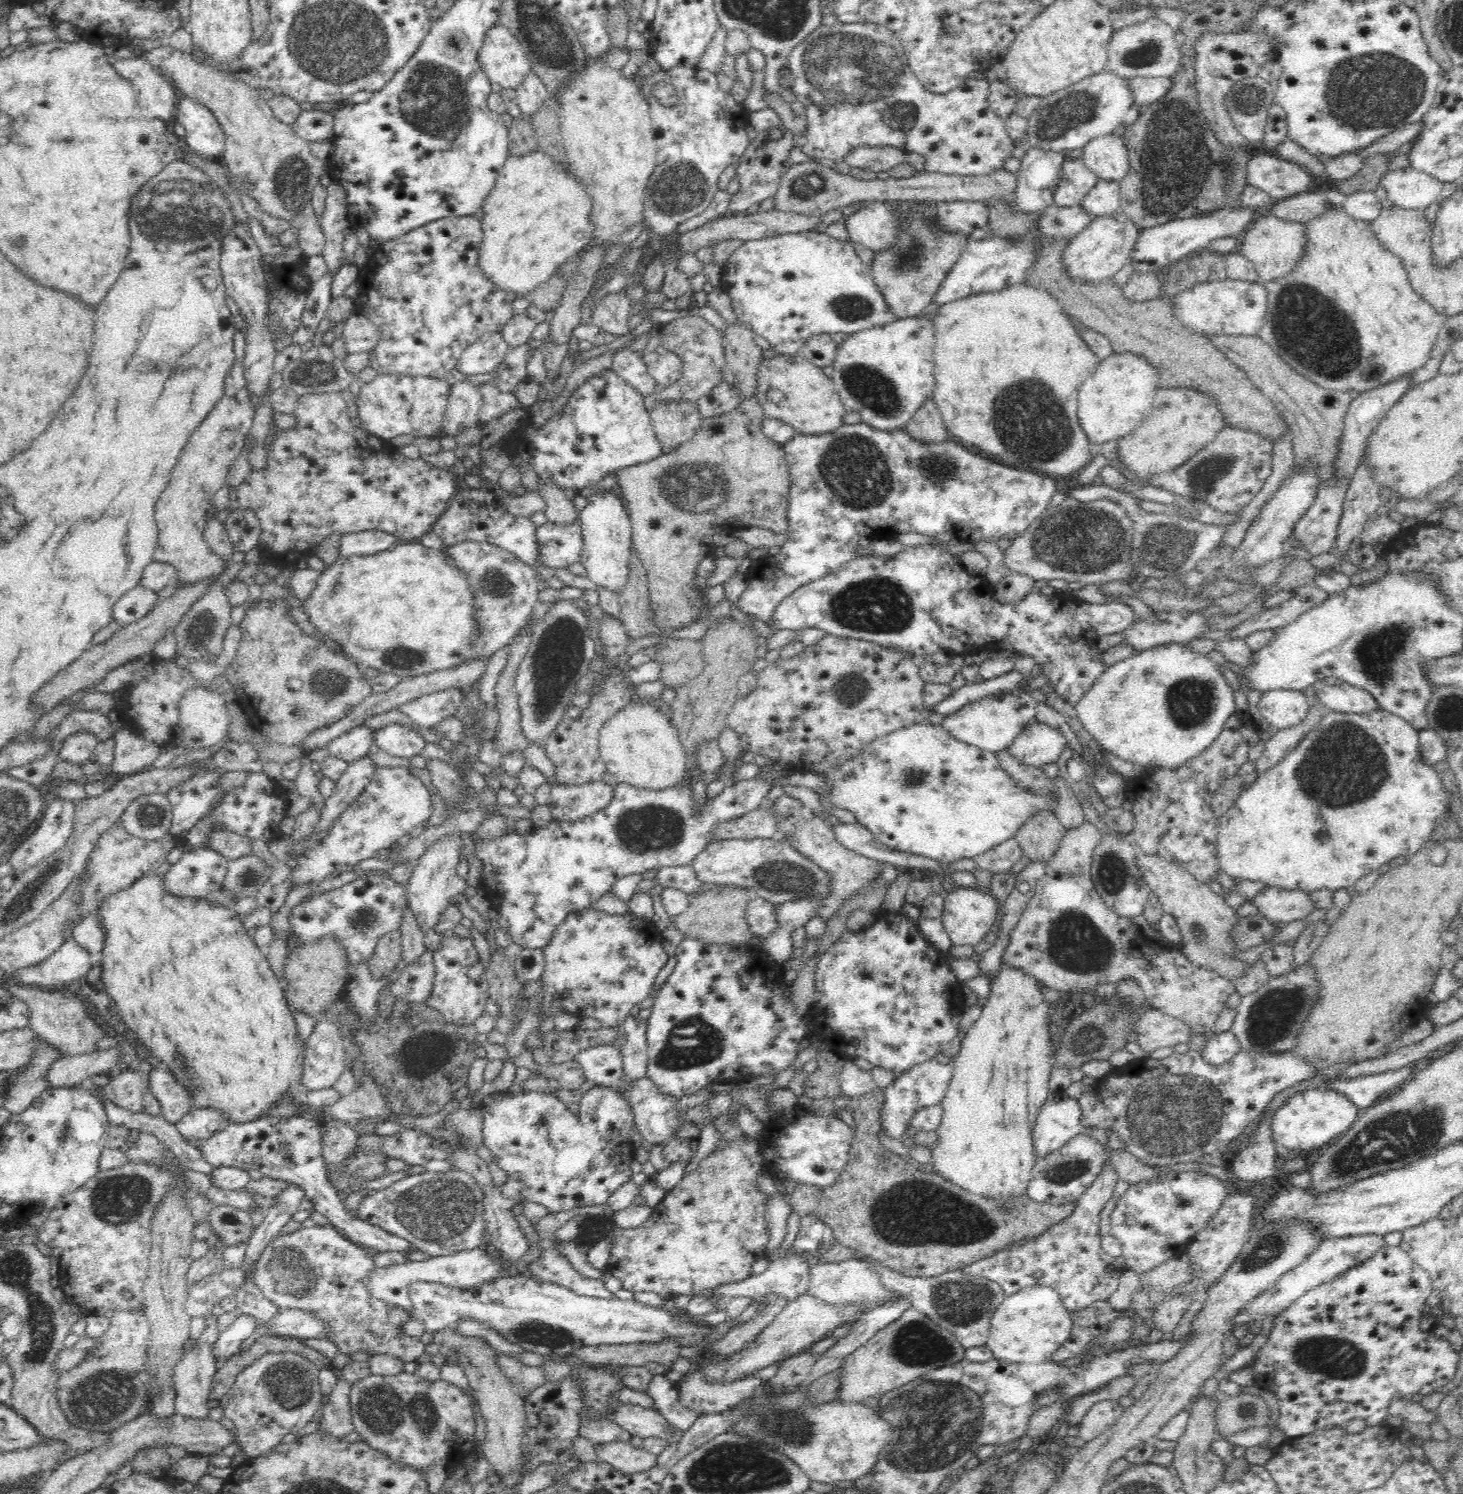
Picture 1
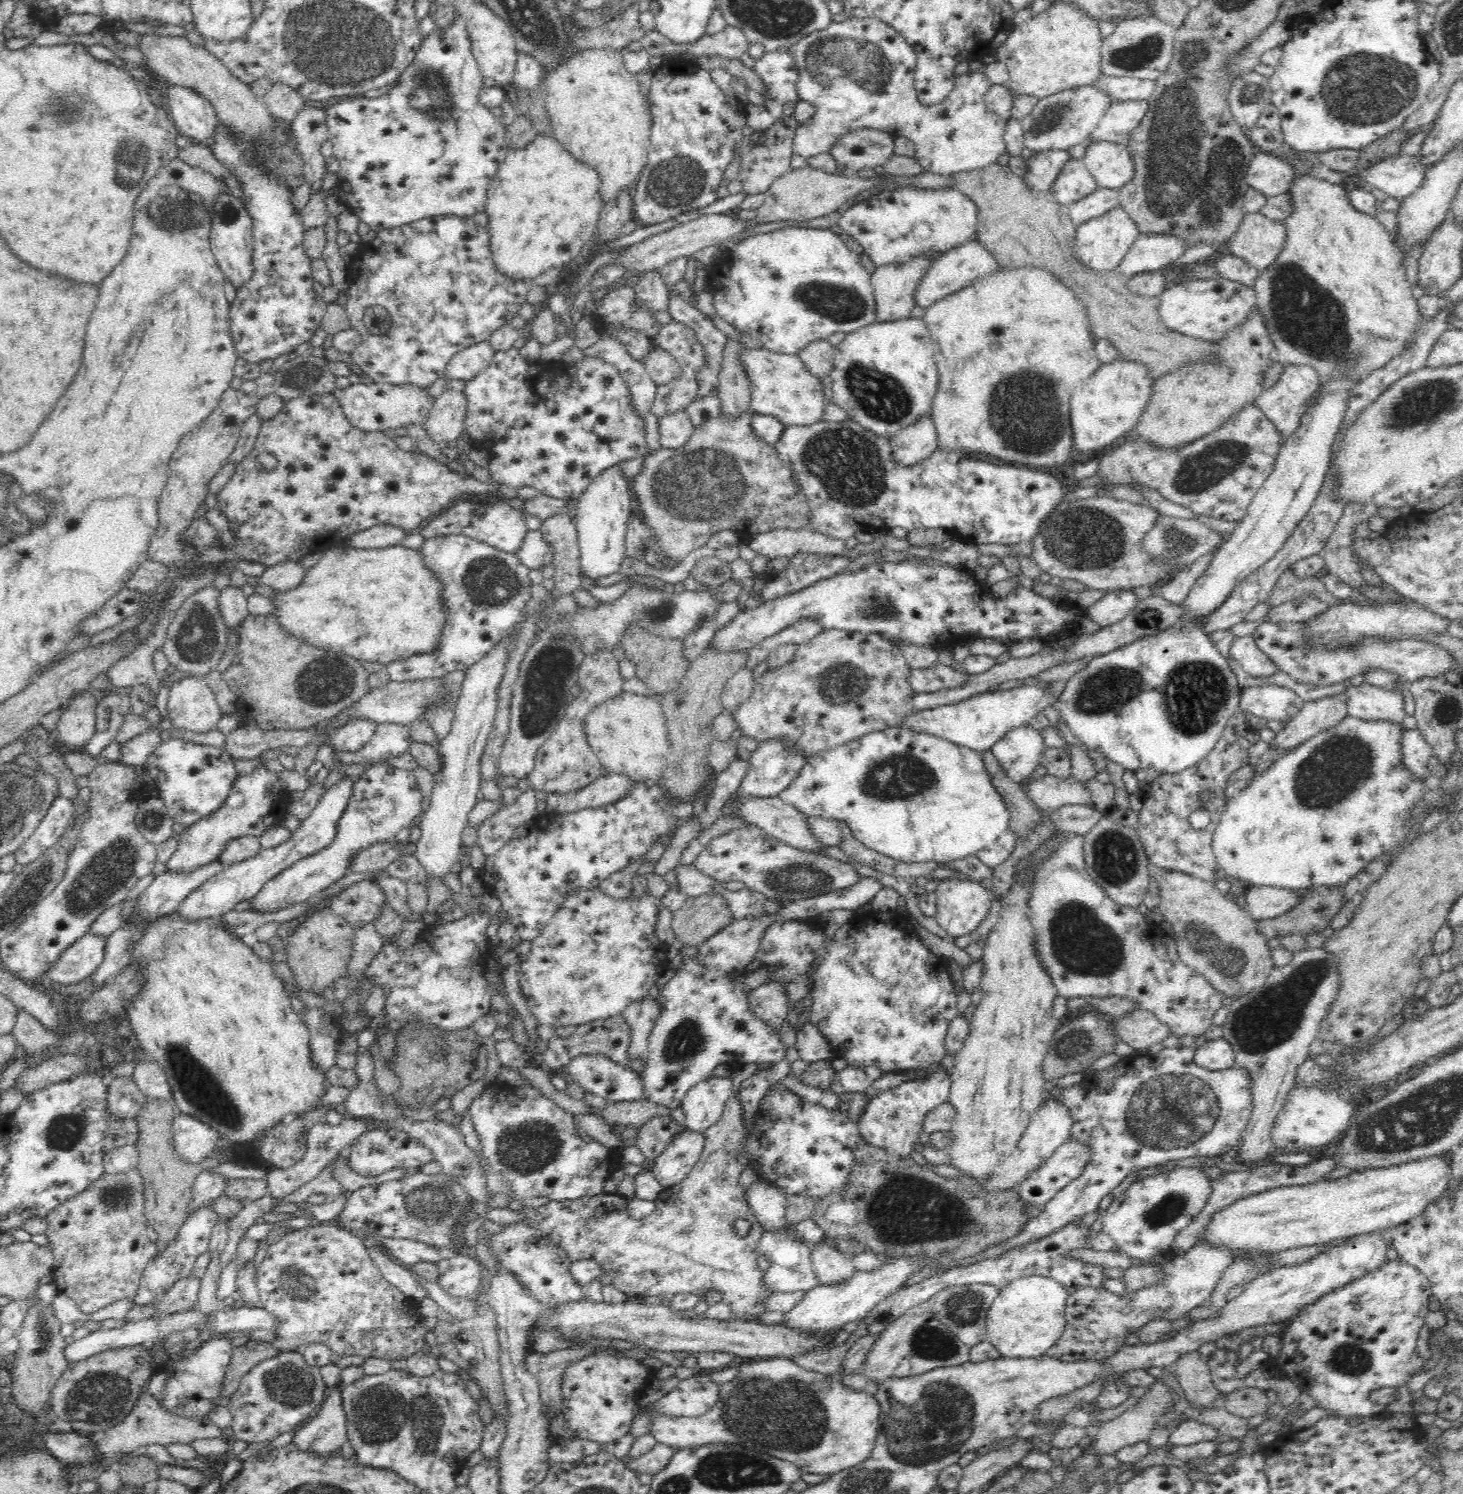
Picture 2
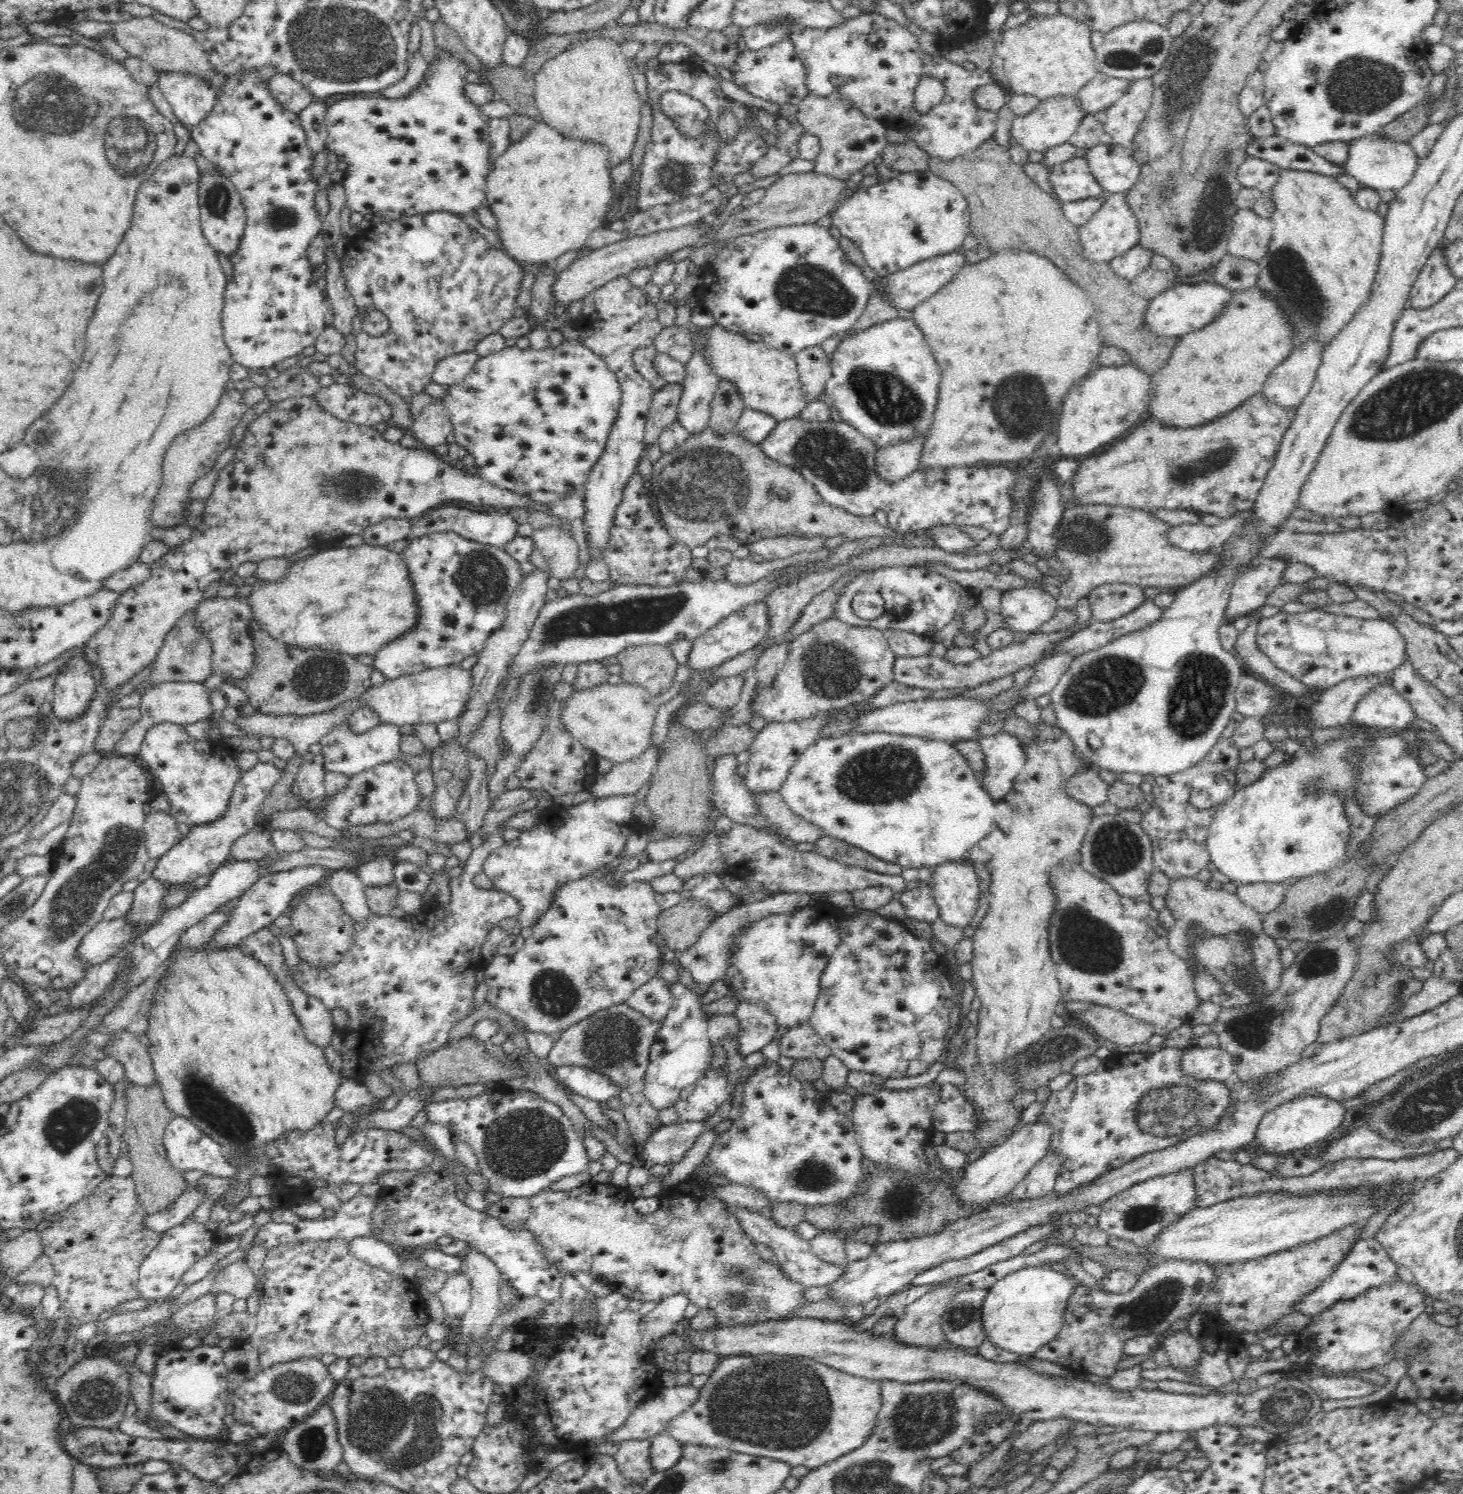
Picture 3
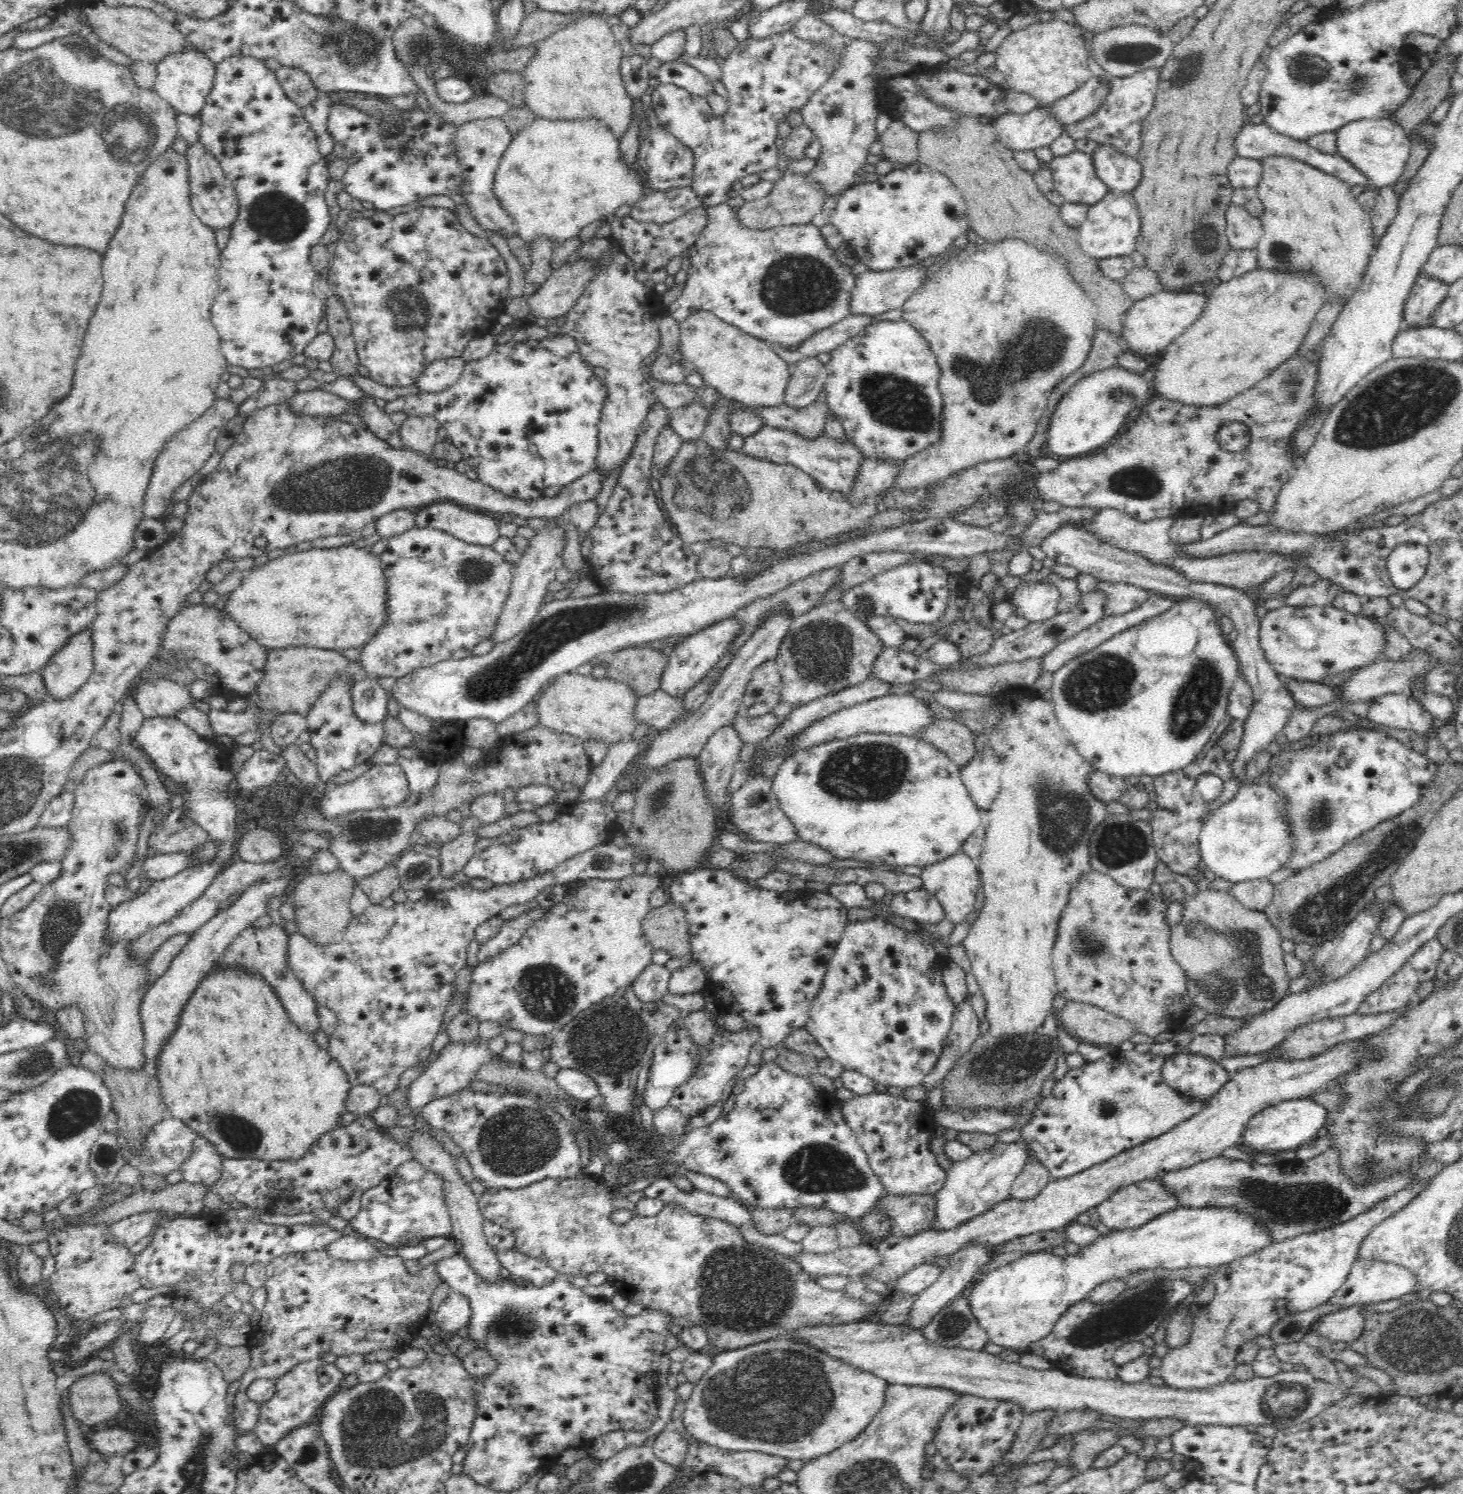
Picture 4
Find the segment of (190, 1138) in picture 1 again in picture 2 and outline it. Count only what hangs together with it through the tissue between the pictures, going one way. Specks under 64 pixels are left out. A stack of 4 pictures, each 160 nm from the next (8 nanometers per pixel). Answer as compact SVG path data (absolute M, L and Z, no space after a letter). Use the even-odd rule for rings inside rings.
M186 1113L175 1115L172 1131L176 1152L187 1163L198 1164L209 1158L222 1140L216 1129Z

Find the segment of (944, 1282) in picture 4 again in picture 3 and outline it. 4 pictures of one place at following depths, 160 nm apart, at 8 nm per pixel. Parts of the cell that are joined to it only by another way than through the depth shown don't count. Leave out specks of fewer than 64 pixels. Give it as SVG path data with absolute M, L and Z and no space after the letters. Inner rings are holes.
M949 1279L949 1281L952 1281L951 1285L945 1285L944 1287L928 1291L919 1299L905 1306L904 1314L898 1318L893 1328L892 1336L896 1338L896 1341L912 1347L922 1347L922 1349L954 1350L962 1351L962 1353L967 1353L968 1355L974 1354L975 1351L970 1348L956 1347L954 1344L949 1344L942 1331L941 1322L944 1311L947 1310L947 1304L950 1303L950 1300L954 1299L956 1292L960 1291L958 1290L957 1284L953 1282L954 1279Z

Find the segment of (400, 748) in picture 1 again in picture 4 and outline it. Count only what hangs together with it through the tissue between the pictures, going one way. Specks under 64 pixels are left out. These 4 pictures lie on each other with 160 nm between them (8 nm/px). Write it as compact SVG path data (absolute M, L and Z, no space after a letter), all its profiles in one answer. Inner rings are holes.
M338 676L334 678L326 692L316 700L316 704L310 709L306 716L306 729L311 736L311 744L316 752L315 760L320 782L325 784L330 782L334 776L341 772L364 768L370 763L370 758L387 744L384 741L384 722L376 724L362 722L354 714L351 688L351 680L347 676Z

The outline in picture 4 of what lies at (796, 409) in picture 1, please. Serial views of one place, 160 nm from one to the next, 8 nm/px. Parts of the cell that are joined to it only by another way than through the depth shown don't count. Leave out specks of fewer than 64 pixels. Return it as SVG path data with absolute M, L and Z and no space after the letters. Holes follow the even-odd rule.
M697 310L695 314L690 314L679 325L679 350L683 354L684 360L696 366L696 370L703 377L706 386L714 388L726 399L737 401L750 409L778 407L785 404L784 398L791 370L786 361L776 354L771 344L742 332L737 326L720 320L713 312L704 310Z

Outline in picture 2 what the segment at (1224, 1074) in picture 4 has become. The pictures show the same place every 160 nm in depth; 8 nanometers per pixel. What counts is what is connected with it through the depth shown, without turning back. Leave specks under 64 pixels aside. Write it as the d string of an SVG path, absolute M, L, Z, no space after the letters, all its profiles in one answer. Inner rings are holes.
M1224 1037L1209 1040L1195 1048L1194 1061L1208 1070L1224 1070L1235 1063L1234 1049Z

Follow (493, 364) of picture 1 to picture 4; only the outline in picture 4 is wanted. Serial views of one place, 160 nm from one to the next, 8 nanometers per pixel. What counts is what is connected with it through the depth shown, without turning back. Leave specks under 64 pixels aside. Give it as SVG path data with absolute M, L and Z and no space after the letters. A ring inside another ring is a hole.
M461 356L434 361L424 368L416 386L420 392L442 392L462 377L466 363Z

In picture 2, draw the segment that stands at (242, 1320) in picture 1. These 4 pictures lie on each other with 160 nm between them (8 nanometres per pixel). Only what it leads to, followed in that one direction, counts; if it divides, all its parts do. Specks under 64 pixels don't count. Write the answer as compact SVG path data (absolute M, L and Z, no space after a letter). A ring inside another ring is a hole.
M223 1334L214 1336L211 1340L208 1340L193 1356L185 1359L184 1361L178 1360L174 1362L172 1366L175 1366L174 1375L169 1375L169 1379L166 1384L166 1389L162 1394L163 1406L174 1416L182 1416L183 1418L192 1418L192 1416L209 1416L210 1410L214 1410L216 1406L219 1406L222 1398L220 1392L224 1388L224 1378L226 1371L230 1365L233 1356L232 1347L232 1335Z

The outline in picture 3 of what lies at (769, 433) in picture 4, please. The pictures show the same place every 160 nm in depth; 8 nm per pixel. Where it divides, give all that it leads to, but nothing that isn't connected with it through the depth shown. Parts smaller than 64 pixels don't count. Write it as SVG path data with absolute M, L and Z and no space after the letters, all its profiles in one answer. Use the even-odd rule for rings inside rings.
M799 418L784 420L774 427L772 435L768 436L760 446L768 459L796 469L808 482L811 482L826 504L862 518L875 516L877 510L882 510L888 514L889 527L899 533L913 533L918 529L927 530L952 524L960 527L982 527L989 530L992 536L1001 536L1011 524L1011 515L1015 508L1012 488L1018 482L1020 468L1002 466L919 468L902 480L890 482L882 479L876 471L879 448L873 445L872 440L846 422L834 422L834 420L827 422L805 422Z

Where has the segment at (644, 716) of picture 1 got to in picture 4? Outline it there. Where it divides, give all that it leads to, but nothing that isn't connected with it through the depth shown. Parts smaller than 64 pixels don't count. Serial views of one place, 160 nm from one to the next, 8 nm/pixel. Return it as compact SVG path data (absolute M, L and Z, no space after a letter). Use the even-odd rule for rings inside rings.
M578 671L566 672L549 683L543 695L538 698L538 724L557 733L566 733L584 742L601 740L608 745L623 740L632 740L632 732L638 723L634 721L634 708L640 696L625 682L604 677L596 679L591 674L582 675Z

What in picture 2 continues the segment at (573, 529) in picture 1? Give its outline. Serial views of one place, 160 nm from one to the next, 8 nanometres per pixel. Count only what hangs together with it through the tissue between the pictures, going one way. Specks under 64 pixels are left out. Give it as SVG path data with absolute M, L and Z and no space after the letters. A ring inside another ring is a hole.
M538 529L528 532L516 555L524 566L530 570L538 570L551 564L554 551L552 551L552 545L548 545L548 541L544 539L542 531Z

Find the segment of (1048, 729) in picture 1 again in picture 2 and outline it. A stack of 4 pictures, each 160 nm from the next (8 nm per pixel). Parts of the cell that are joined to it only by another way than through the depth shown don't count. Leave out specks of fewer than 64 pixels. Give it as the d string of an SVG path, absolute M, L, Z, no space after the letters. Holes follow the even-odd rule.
M1028 724L1004 734L990 751L1006 775L1012 781L1020 783L1040 766L1045 747L1044 736Z

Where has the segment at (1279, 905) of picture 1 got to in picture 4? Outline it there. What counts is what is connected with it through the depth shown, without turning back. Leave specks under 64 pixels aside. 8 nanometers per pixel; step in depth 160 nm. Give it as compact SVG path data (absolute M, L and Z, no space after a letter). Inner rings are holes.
M1257 879L1234 883L1229 893L1245 908L1265 912L1274 899L1274 888L1270 880Z

